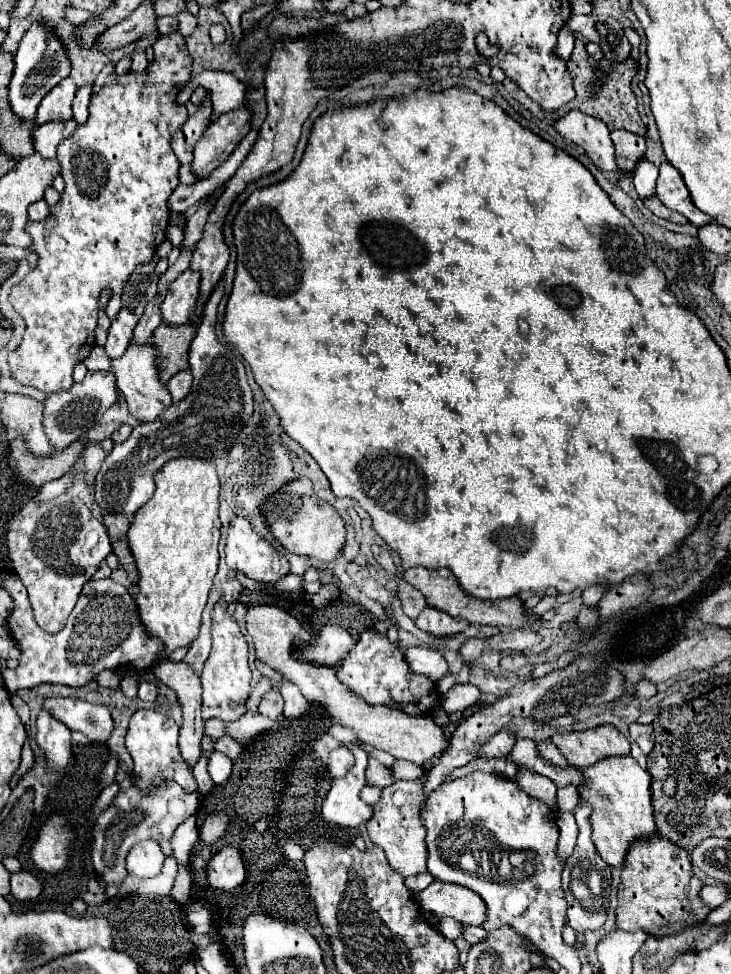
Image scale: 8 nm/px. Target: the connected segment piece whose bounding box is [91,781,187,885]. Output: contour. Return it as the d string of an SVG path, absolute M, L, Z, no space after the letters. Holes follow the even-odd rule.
M167 781L161 787L147 789L145 795L141 791L137 791L135 787L129 787L129 789L121 791L113 799L113 803L99 815L99 819L95 823L95 835L93 835L95 841L93 841L93 849L91 849L91 861L93 861L93 867L95 867L97 875L105 883L111 883L111 885L123 883L123 879L127 877L125 853L137 841L143 841L143 839L153 839L153 841L169 839L171 837L171 827L175 829L177 823L187 819L185 803L187 803L187 795L177 787L175 781ZM157 795L161 795L161 801L159 801ZM167 827L169 827L169 833L167 833Z

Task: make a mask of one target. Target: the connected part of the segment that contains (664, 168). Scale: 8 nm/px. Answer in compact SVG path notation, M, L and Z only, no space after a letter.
M667 161L661 163L659 167L659 179L657 179L657 197L673 211L685 215L689 219L689 223L701 227L711 223L713 219L705 213L701 213L691 197L689 197L689 189L685 189L685 183L681 181L681 173L677 173L677 169L673 169L673 165L669 165Z

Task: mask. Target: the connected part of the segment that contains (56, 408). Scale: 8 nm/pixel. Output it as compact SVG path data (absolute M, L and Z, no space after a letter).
M109 371L103 373L87 373L87 377L81 383L75 383L73 389L63 393L53 393L45 399L45 411L43 411L43 427L49 443L53 449L63 451L73 441L77 441L81 435L85 435L89 429L93 429L103 413L117 403L117 383L115 375Z

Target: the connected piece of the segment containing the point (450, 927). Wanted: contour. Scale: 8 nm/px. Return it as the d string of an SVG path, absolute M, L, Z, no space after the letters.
M437 916L437 918L440 924L440 931L443 931L445 937L449 937L449 939L453 939L453 941L455 941L457 937L461 937L461 923L451 917Z

